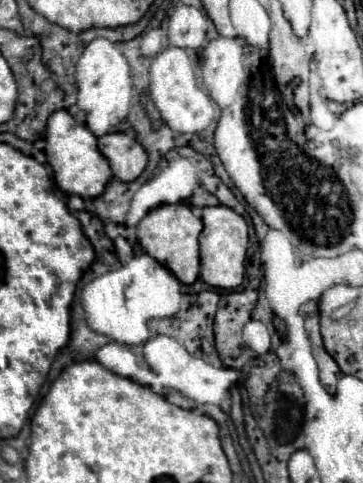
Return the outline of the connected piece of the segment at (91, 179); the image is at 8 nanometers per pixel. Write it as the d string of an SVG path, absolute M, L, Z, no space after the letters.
M59 109L49 117L49 125L45 129L45 141L47 141L45 155L53 169L55 183L59 185L61 191L69 195L79 195L83 199L99 197L105 191L105 185L111 179L109 161L105 161L105 157L97 149L97 137L89 133L85 125L79 125L65 109Z

